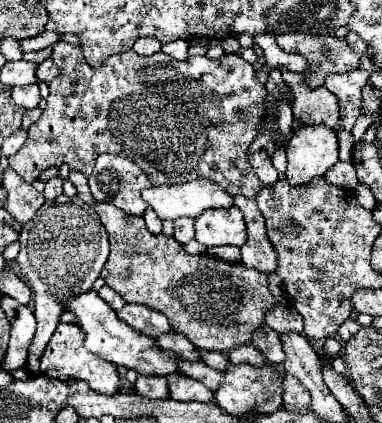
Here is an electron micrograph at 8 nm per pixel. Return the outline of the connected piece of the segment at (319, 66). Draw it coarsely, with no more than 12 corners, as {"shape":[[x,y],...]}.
{"shape":[[286,32],[284,52],[302,54],[312,88],[326,74],[356,70],[356,54],[344,38]]}

